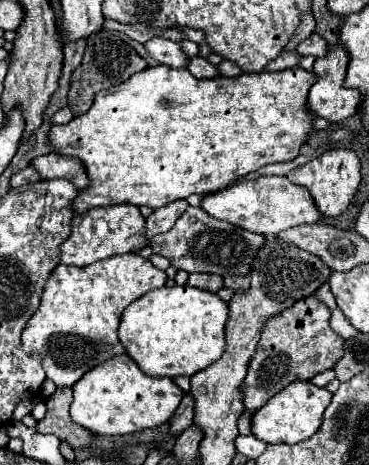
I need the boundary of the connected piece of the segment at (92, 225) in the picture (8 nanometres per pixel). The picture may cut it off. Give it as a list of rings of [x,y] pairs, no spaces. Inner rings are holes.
[[[120,203],[116,207],[92,207],[82,215],[74,215],[72,219],[72,233],[62,243],[60,259],[66,265],[90,265],[106,257],[134,253],[146,247],[146,219],[142,217],[140,209],[130,203]]]

